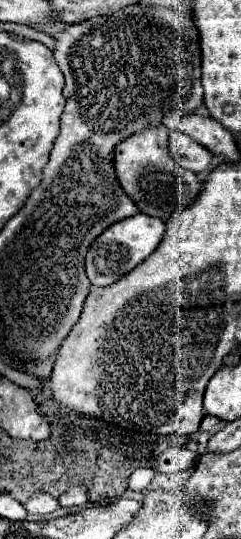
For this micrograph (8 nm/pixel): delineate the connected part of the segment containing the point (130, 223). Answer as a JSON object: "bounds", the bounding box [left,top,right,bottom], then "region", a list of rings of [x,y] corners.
{"bounds":[84,213,164,287],"region":[[[136,213],[134,217],[116,221],[106,231],[102,231],[102,235],[98,235],[88,249],[84,265],[90,283],[96,287],[106,287],[116,283],[120,277],[124,277],[136,265],[140,265],[158,247],[162,237],[164,237],[164,221],[158,217]]]}

